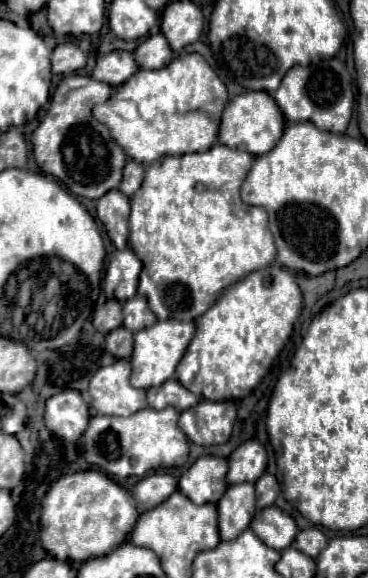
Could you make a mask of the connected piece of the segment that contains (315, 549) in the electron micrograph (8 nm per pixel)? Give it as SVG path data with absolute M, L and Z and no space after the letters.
M306 528L306 530L298 532L298 536L296 536L292 546L296 550L308 554L310 558L316 558L322 552L322 548L326 548L326 544L328 544L328 540L318 528Z

